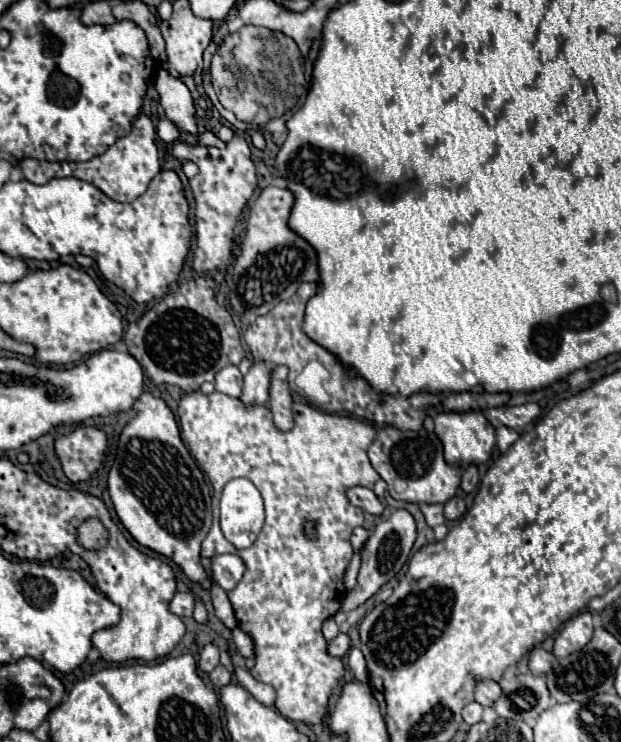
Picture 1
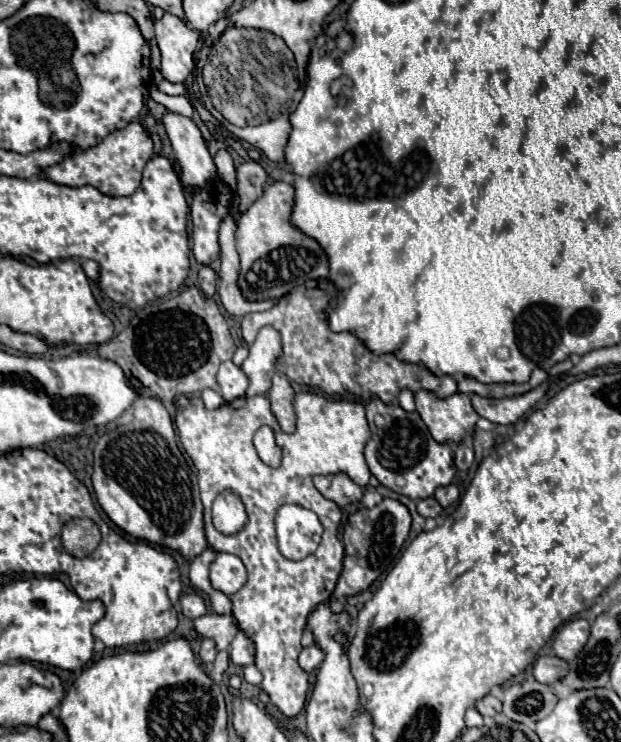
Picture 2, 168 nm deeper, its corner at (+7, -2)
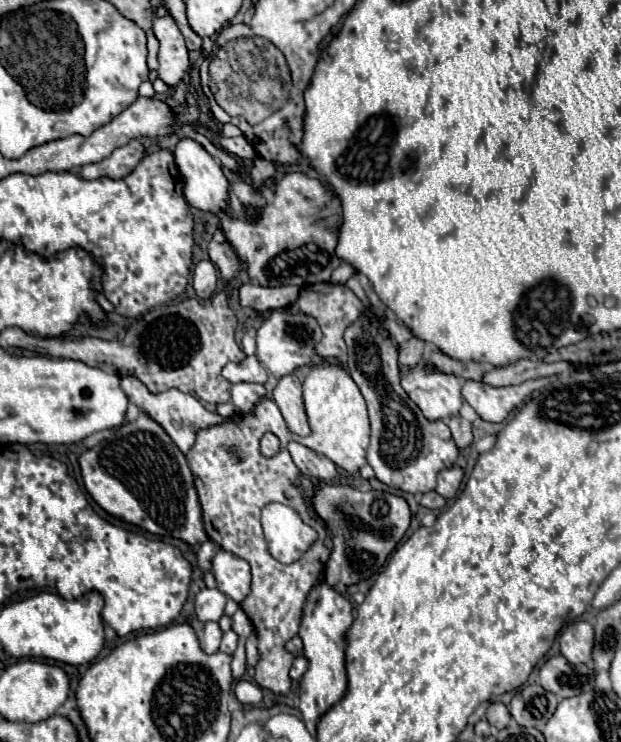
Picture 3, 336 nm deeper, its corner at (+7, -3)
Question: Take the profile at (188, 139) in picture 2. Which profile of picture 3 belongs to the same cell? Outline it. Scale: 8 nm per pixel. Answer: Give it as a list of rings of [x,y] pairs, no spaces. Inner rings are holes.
[[[188,137],[180,139],[174,149],[174,159],[176,159],[176,167],[184,177],[184,197],[192,207],[218,213],[220,209],[224,209],[224,205],[228,205],[228,179],[224,177],[220,165],[200,143]]]

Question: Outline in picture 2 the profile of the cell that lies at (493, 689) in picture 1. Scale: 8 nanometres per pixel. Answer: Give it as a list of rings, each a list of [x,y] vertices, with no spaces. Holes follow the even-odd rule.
[[[484,696],[482,700],[476,702],[476,710],[482,714],[482,716],[496,716],[502,712],[502,702],[494,696]]]

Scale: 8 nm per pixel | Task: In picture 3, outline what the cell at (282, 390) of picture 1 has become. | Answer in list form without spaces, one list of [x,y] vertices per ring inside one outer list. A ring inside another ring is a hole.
[[[284,375],[274,387],[274,401],[294,435],[308,435],[308,419],[302,403],[302,385],[296,375]]]

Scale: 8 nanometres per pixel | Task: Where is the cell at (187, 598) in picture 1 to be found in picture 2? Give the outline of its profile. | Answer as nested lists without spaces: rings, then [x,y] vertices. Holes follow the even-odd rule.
[[[198,594],[180,596],[178,606],[180,606],[182,614],[184,614],[184,616],[188,616],[188,618],[192,618],[192,620],[196,620],[196,618],[200,618],[200,616],[204,616],[204,614],[208,612],[204,598],[202,598],[202,596],[198,596]]]

